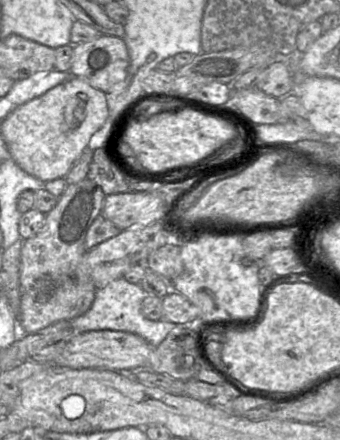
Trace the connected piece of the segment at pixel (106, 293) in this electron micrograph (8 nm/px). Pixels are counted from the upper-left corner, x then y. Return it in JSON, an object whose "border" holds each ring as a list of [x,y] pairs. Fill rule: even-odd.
{"border":[[[124,277],[117,278],[104,288],[96,290],[90,309],[70,320],[69,332],[75,335],[94,330],[131,332],[143,337],[151,346],[157,347],[177,324],[166,320],[155,321],[146,318],[141,311],[141,305],[147,295],[148,293],[140,284],[130,283]]]}

